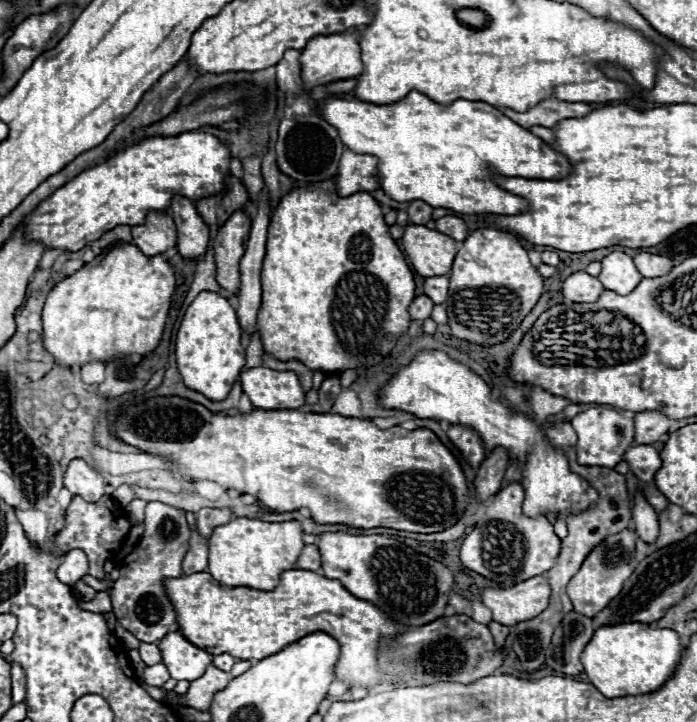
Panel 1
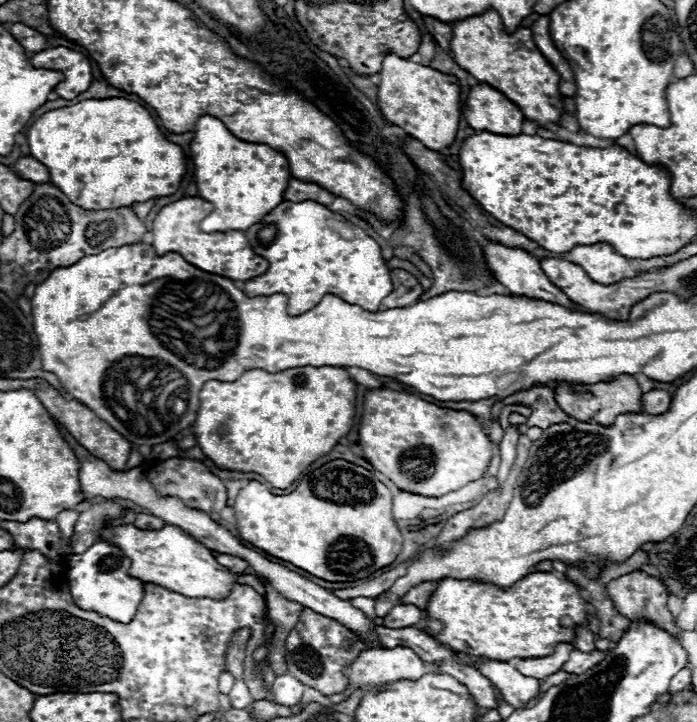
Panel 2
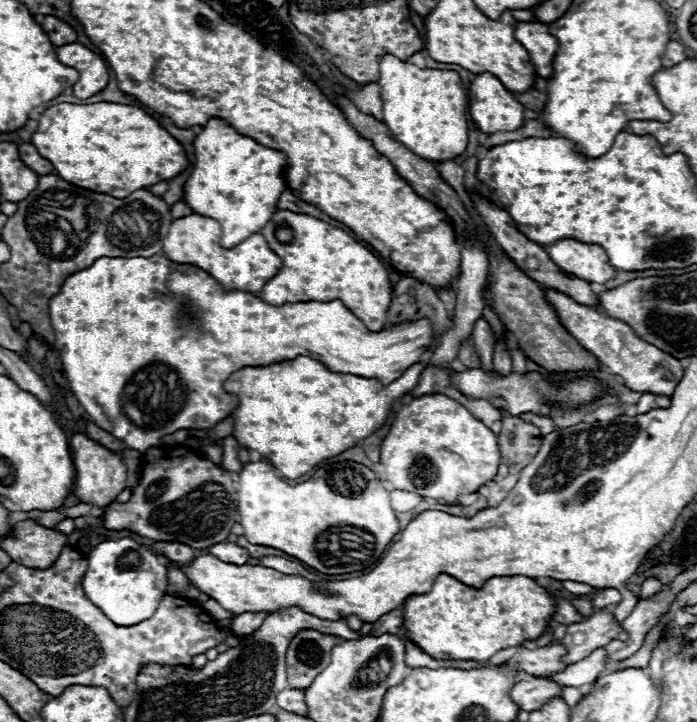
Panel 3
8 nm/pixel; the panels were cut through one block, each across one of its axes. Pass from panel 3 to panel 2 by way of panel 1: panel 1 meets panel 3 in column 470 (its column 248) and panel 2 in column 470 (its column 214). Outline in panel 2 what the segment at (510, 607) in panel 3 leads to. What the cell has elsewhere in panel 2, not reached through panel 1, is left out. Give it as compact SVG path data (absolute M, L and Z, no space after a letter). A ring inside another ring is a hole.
M532 572L510 588L442 578L424 610L428 618L446 624L446 630L436 636L442 646L500 662L548 656L558 642L572 642L574 628L582 626L588 618L580 588L570 580L560 580L552 572Z

